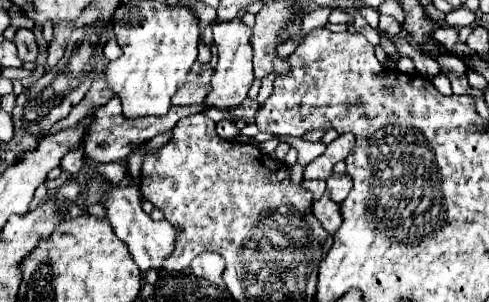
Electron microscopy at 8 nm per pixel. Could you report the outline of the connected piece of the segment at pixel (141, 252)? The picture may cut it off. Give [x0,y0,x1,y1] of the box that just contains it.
[100,183,176,273]

